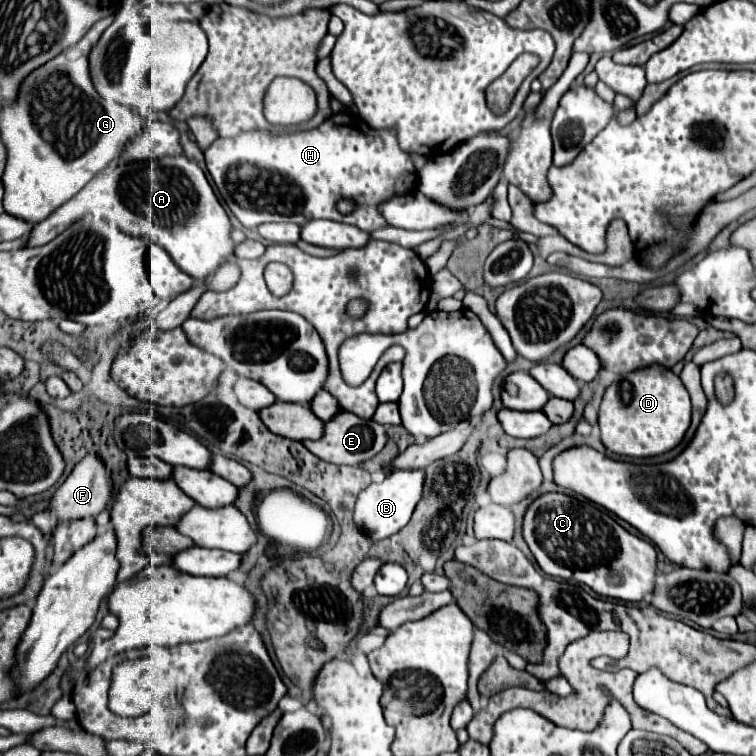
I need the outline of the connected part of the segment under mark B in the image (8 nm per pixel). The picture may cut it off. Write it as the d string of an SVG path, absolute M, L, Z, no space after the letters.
M394 470L394 472L390 472L384 478L384 482L378 482L378 484L374 482L358 494L358 500L354 506L354 524L374 542L400 532L408 524L408 520L420 500L422 486L424 486L424 470Z

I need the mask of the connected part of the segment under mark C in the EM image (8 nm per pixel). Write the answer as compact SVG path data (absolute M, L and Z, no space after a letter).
M544 492L540 494L524 514L522 522L522 536L528 544L530 552L534 554L538 566L548 576L558 576L564 580L574 578L576 582L588 584L596 594L606 598L616 598L624 602L638 602L644 594L652 594L654 576L656 576L656 550L650 542L626 532L608 512L600 506L594 506L590 500L568 496L562 492Z

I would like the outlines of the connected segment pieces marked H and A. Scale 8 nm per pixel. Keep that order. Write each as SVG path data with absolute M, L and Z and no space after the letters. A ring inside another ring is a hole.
M348 110L332 114L318 128L312 130L292 134L248 130L240 132L234 138L216 138L212 146L204 152L204 156L206 168L214 178L214 184L218 186L220 196L246 228L258 228L264 222L294 222L298 226L304 226L314 218L326 218L358 226L366 232L374 232L388 226L384 216L378 212L378 206L394 196L404 196L412 192L412 186L418 180L410 154L402 152L398 146L396 132L392 128L374 130L358 114L352 114ZM342 198L354 200L356 204L354 210L346 216L338 212L338 200Z
M166 156L160 160L144 160L108 168L86 184L68 204L62 204L48 220L36 224L26 240L26 248L44 246L54 240L72 220L92 214L100 204L100 214L116 224L122 232L160 244L174 264L194 280L206 280L220 264L234 254L232 224L218 202L202 168L186 156Z

